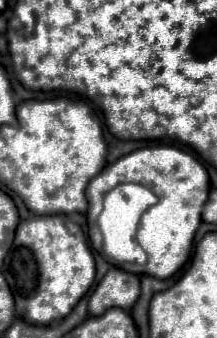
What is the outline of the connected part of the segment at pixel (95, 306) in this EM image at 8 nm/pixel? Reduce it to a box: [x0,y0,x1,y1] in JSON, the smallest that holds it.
[89,267,139,317]

